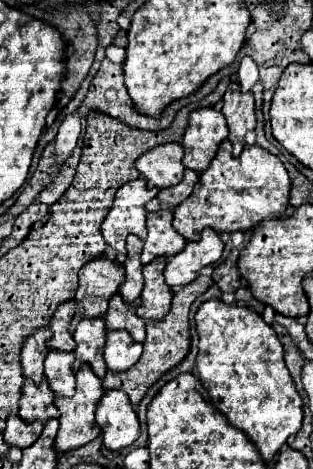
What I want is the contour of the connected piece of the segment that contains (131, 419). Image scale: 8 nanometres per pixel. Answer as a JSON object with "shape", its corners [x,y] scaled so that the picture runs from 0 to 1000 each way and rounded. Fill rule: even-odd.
{"shape":[[[345,832],[319,849],[307,870],[307,904],[326,917],[326,947],[345,959],[390,959],[447,925],[441,887],[422,874],[409,844],[371,832]]]}

